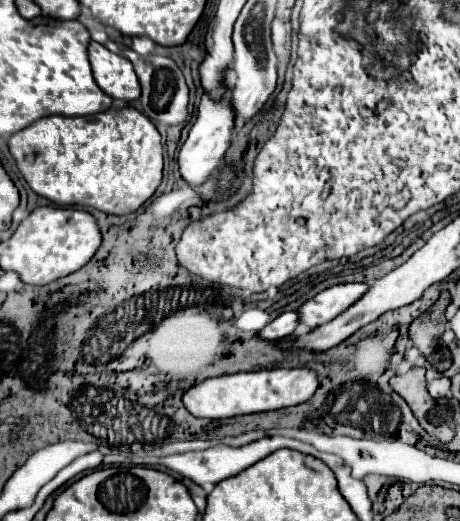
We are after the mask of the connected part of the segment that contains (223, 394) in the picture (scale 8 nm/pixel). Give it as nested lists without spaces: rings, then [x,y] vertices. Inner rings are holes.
[[[265,368],[255,372],[237,372],[237,374],[223,374],[217,378],[207,378],[187,392],[183,392],[185,408],[197,418],[221,420],[241,414],[253,412],[269,412],[277,408],[289,408],[303,404],[313,396],[317,390],[317,374],[309,368]]]

